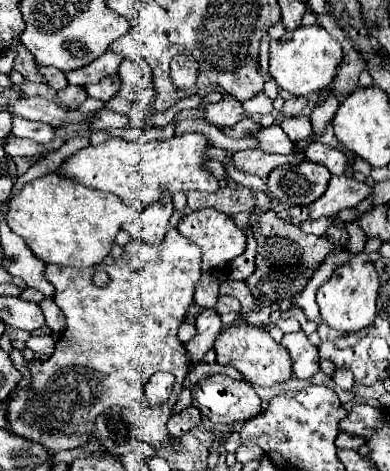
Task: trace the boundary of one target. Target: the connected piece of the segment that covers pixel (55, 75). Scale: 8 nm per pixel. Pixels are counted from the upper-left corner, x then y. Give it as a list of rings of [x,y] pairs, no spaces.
[[[38,66],[38,70],[44,74],[44,78],[46,78],[46,82],[48,82],[48,86],[50,88],[54,88],[54,90],[62,90],[62,88],[66,88],[68,86],[68,82],[66,82],[66,76],[64,76],[64,72],[62,70],[56,70],[56,68],[44,68],[44,66]]]

